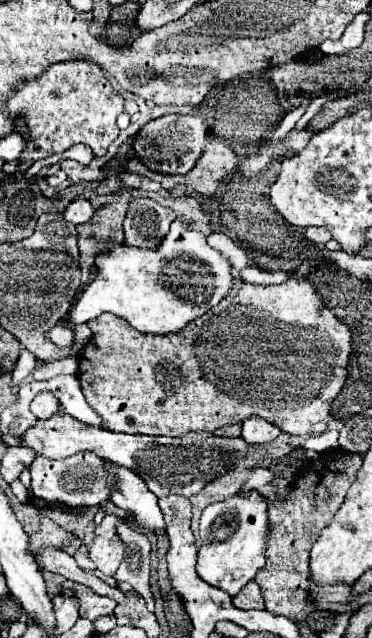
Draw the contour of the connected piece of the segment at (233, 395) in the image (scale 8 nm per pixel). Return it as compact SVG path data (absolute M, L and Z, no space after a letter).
M292 276L286 282L272 284L272 286L256 286L234 278L228 296L218 306L214 306L210 312L196 318L176 334L166 334L166 336L142 334L136 328L132 328L126 320L114 314L100 314L98 318L92 318L88 322L88 328L92 330L92 338L88 340L88 344L78 356L80 368L76 374L82 386L82 394L86 396L86 402L104 420L106 430L130 432L130 434L152 434L152 436L182 436L186 432L200 432L200 430L214 432L216 428L222 428L228 424L236 424L236 422L240 424L250 416L266 418L268 422L274 422L276 426L280 426L284 432L290 432L290 434L316 434L324 430L322 424L328 424L328 420L332 420L330 402L334 402L334 398L338 396L338 392L342 390L348 378L348 362L350 362L352 344L354 344L354 332L350 330L350 326L332 314L332 310L326 306L326 300L320 296L320 292L316 290L314 282L308 276L304 278Z

